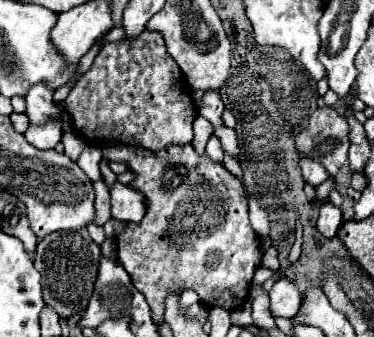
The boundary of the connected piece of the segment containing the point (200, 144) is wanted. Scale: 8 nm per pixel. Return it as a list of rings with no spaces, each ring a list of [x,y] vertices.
[[[197,117],[193,121],[193,131],[195,131],[195,139],[193,139],[193,147],[199,155],[205,153],[205,145],[209,141],[209,137],[213,135],[213,127],[209,125],[209,121],[205,121],[205,117]]]

